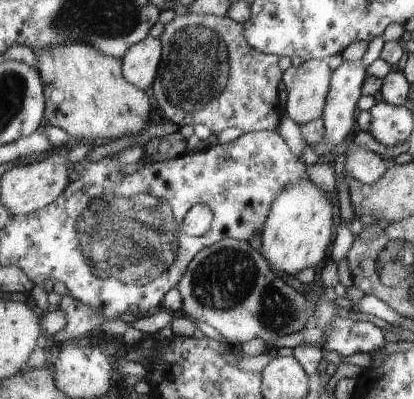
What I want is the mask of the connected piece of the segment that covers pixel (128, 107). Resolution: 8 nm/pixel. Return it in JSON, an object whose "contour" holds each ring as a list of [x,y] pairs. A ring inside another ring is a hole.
{"contour":[[[76,42],[40,49],[36,54],[45,84],[45,118],[69,132],[75,142],[109,142],[122,136],[138,136],[148,128],[151,96],[126,80],[122,59],[101,53],[91,44]]]}

